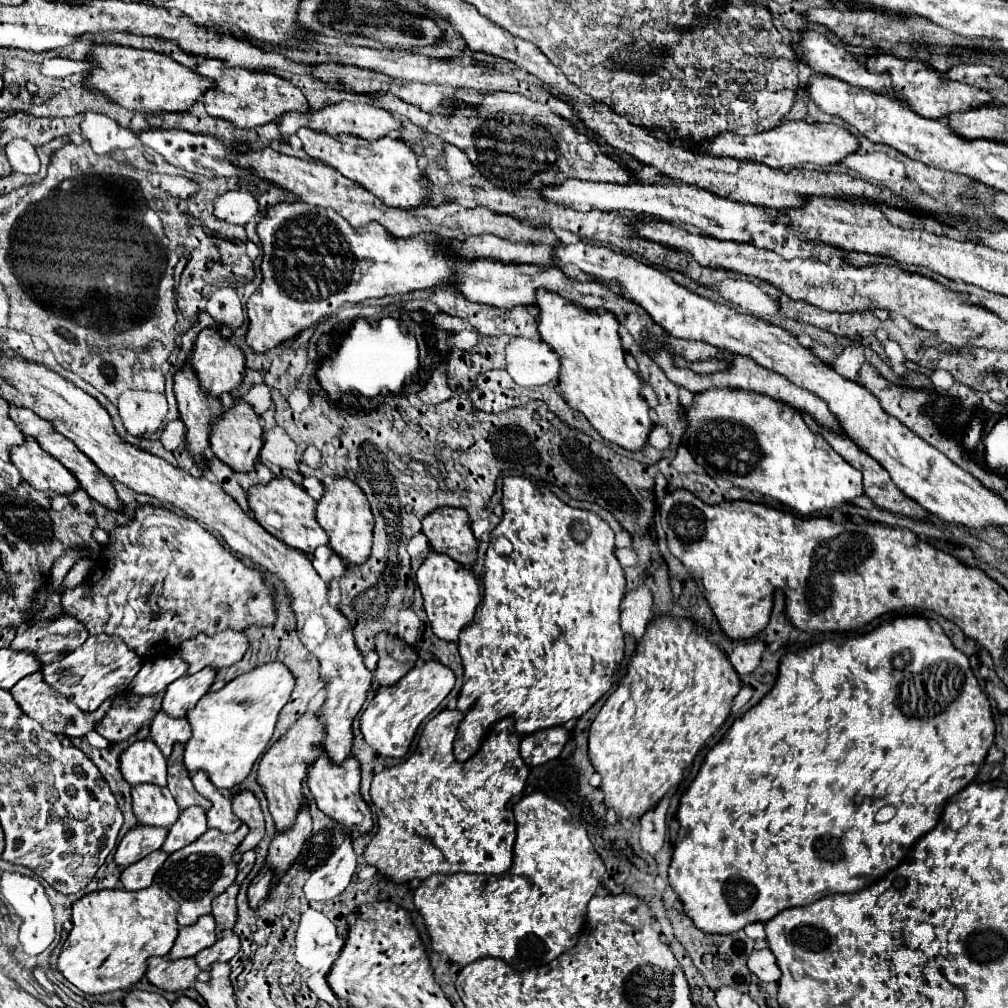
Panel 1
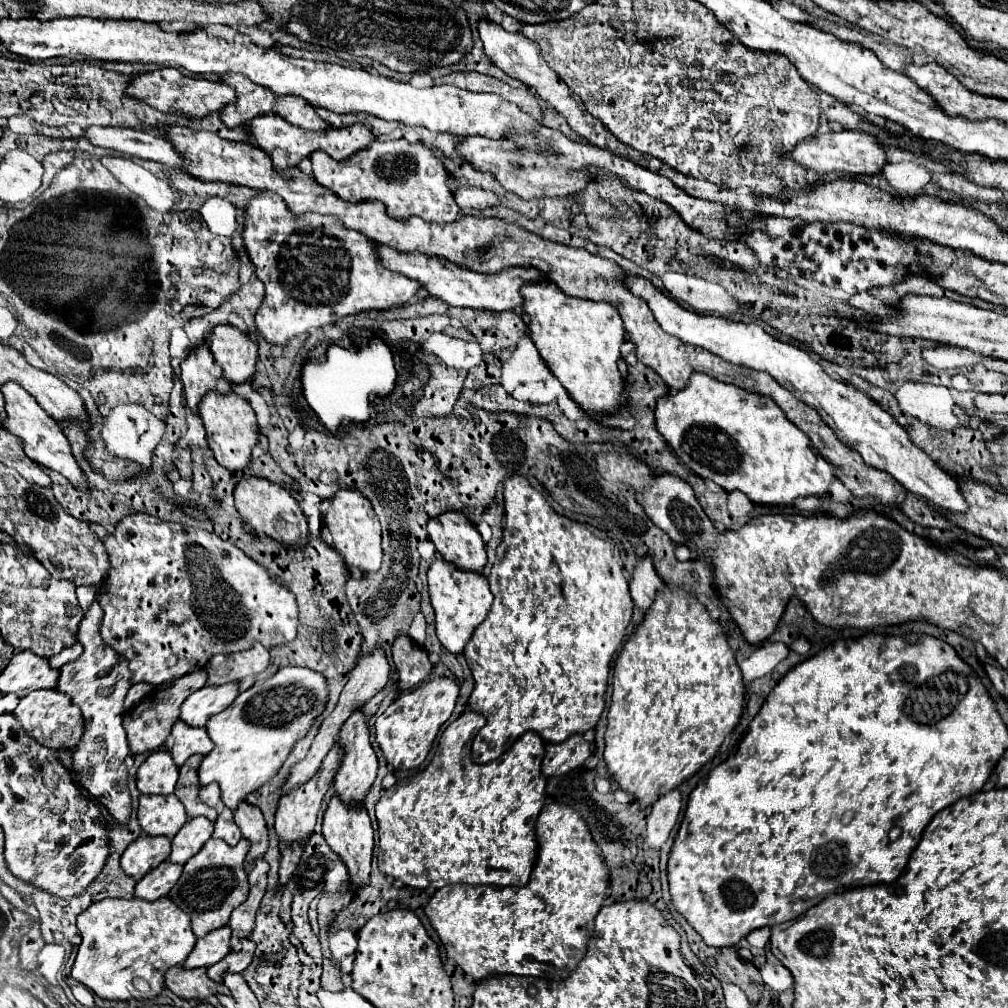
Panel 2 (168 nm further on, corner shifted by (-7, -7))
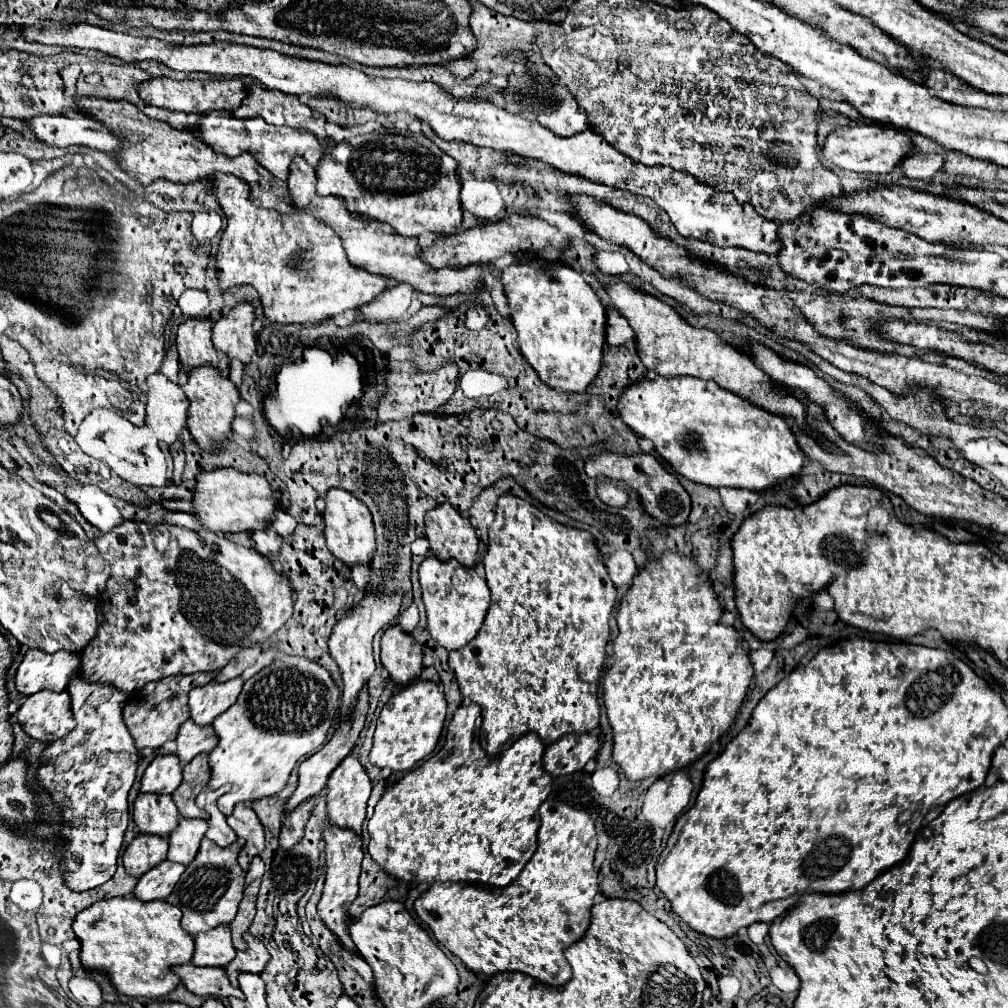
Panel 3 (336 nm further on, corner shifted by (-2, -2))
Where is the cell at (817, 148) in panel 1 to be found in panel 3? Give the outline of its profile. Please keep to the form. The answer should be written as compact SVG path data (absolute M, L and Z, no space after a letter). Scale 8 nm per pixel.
M846 125L838 127L826 137L826 159L840 169L856 173L890 173L904 157L908 157L912 141L906 133L892 129L890 125Z

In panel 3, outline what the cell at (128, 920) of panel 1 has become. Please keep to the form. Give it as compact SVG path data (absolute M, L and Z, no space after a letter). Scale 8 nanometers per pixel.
M136 897L104 899L80 911L74 919L74 933L82 943L80 959L90 971L106 971L116 989L128 997L164 997L180 985L172 973L174 965L190 963L194 937L180 925L182 911L166 901L144 903Z

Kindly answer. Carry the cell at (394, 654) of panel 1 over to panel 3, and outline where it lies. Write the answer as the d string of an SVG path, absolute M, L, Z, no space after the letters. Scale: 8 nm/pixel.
M392 625L382 635L380 661L398 685L408 685L422 673L422 647L400 625Z

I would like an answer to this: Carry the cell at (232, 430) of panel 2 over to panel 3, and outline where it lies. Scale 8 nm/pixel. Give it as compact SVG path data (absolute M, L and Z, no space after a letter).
M202 365L194 371L188 371L188 383L182 389L190 401L188 419L186 419L188 431L202 449L212 449L216 443L224 441L226 435L230 433L230 421L234 419L234 407L240 401L238 389L228 377L224 377L216 367L210 367L210 365L206 367Z

